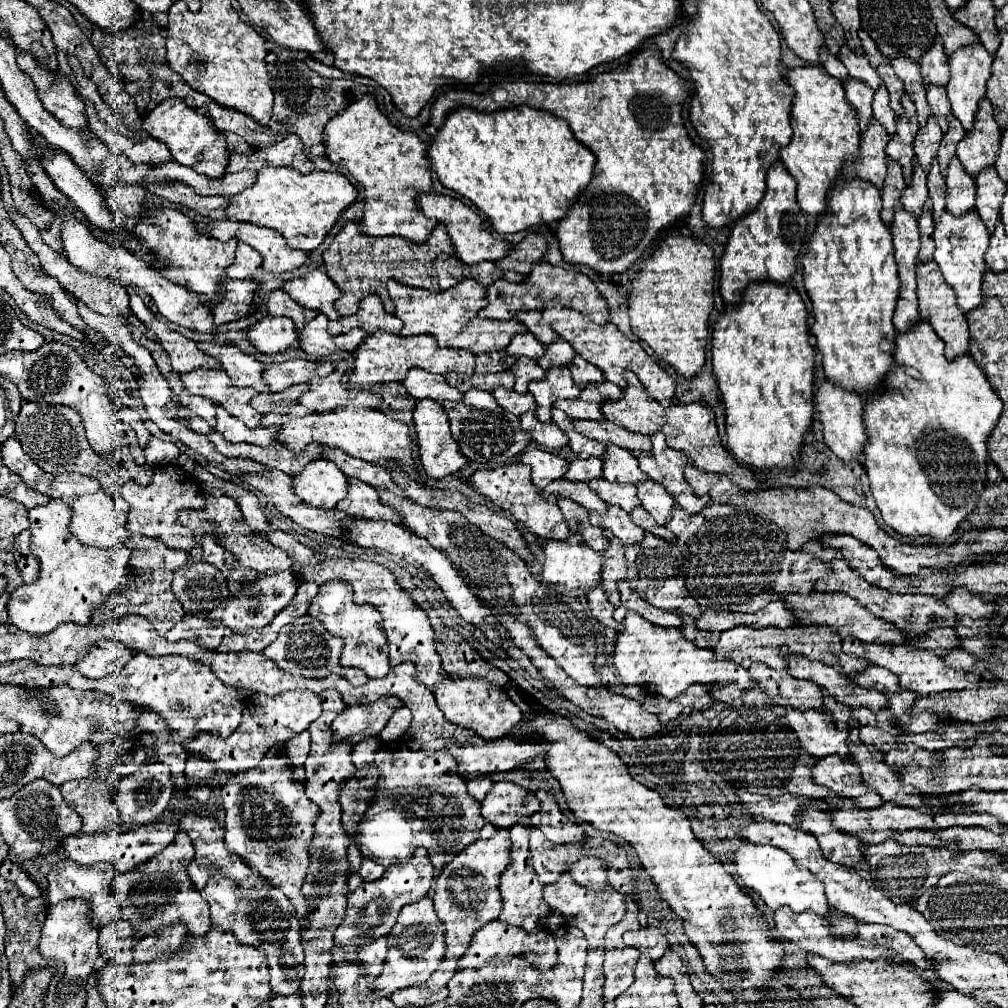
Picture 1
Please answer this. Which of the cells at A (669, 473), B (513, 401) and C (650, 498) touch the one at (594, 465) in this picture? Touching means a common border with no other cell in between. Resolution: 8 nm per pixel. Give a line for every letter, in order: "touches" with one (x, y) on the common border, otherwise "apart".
A: apart
B: apart
C: apart

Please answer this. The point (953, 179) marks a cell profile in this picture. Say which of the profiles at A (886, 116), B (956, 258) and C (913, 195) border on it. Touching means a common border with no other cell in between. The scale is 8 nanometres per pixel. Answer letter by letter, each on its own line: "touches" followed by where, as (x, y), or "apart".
A: apart
B: touches (960, 214)
C: apart

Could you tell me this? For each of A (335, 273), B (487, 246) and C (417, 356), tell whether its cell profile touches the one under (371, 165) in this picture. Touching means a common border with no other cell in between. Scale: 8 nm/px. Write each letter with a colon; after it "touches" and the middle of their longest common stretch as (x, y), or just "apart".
A: touches (396, 235)
B: touches (422, 210)
C: apart

